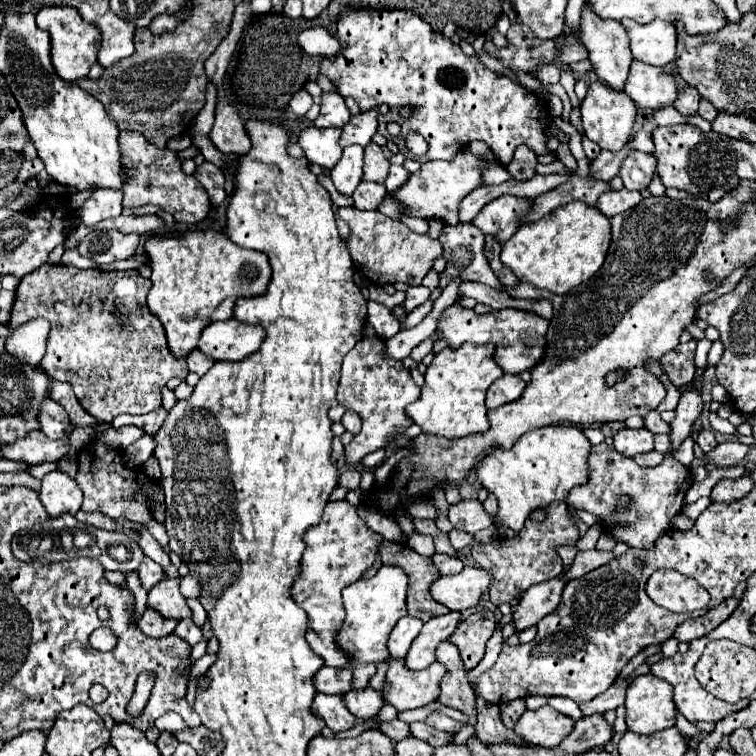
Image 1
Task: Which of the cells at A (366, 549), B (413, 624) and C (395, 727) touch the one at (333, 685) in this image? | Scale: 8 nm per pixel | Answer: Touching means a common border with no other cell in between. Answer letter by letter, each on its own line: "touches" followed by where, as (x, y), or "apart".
A: touches (336, 666)
B: apart
C: apart

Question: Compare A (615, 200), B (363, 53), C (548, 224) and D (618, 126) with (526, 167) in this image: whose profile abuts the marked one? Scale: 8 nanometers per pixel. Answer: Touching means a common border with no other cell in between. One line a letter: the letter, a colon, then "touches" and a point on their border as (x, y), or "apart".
A: apart
B: touches (517, 148)
C: apart
D: apart

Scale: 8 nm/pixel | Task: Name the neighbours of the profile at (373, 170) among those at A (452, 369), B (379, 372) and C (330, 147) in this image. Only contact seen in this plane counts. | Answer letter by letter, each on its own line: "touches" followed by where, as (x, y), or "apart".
A: apart
B: apart
C: apart

